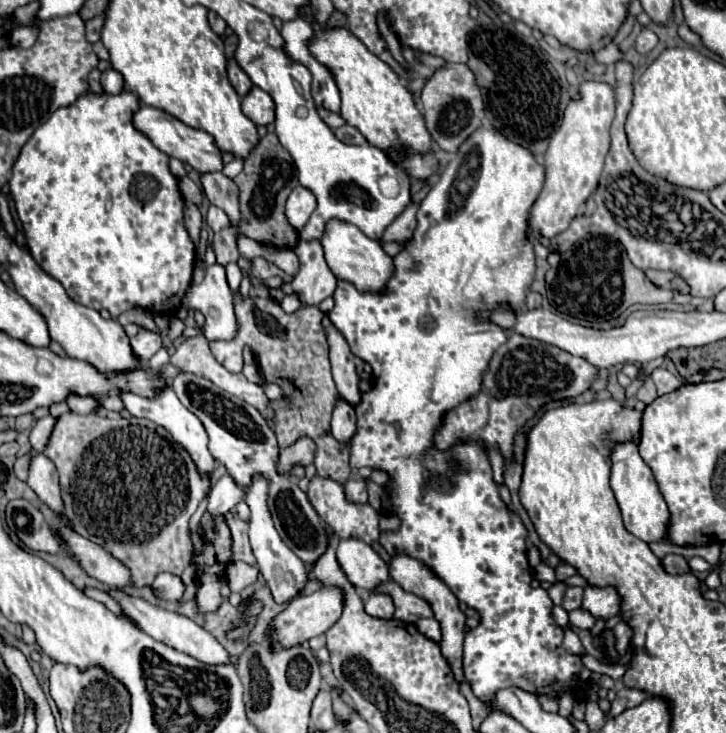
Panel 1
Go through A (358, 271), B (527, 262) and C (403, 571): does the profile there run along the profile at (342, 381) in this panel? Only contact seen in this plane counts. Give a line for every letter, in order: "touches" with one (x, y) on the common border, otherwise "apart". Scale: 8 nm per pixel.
A: apart
B: touches (342, 335)
C: apart

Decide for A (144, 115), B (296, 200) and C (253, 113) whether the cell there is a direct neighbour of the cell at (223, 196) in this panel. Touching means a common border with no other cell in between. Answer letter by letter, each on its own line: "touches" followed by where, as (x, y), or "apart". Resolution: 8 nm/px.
A: touches (211, 171)
B: apart
C: apart

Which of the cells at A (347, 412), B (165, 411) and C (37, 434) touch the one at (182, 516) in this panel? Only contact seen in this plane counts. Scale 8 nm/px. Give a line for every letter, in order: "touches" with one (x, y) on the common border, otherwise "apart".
A: apart
B: touches (173, 439)
C: touches (50, 436)

